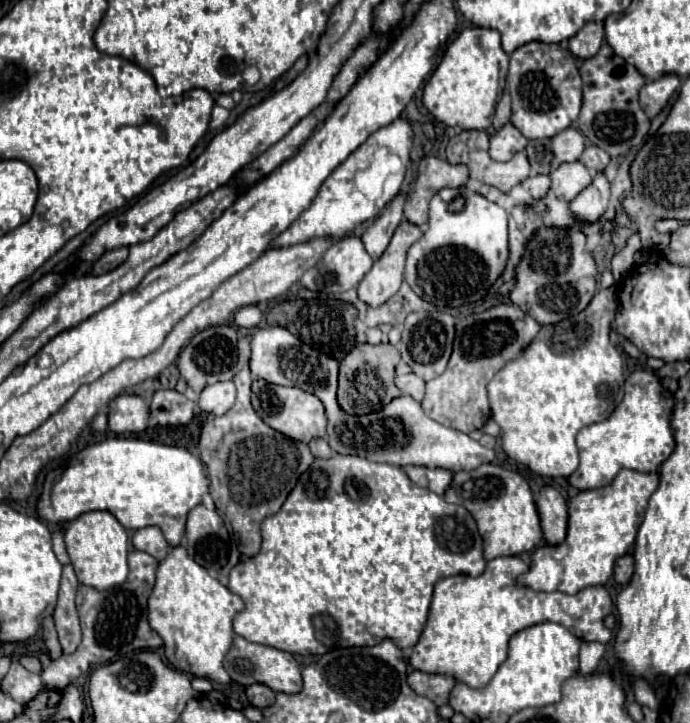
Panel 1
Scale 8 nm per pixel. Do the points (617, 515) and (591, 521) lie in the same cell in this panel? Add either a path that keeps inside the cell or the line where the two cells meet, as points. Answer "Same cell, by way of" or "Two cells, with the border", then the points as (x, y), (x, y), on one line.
Same cell, by way of (616, 514)

